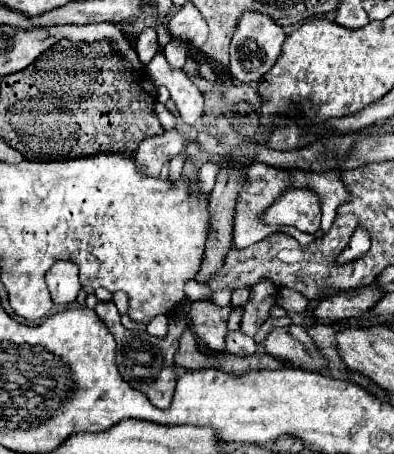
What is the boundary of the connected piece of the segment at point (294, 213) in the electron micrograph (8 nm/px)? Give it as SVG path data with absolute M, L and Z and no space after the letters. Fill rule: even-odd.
M289 185L263 213L265 225L291 225L305 233L315 233L321 219L321 201L309 187Z

